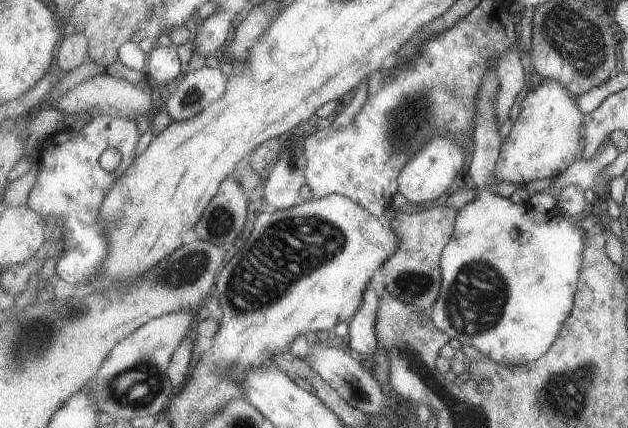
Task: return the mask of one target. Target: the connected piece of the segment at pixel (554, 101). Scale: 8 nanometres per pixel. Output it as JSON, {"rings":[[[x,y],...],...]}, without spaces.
{"rings":[[[550,78],[543,79],[539,86],[527,93],[521,102],[519,116],[512,124],[506,142],[501,146],[496,167],[498,181],[505,180],[524,186],[532,180],[554,180],[557,175],[561,175],[569,166],[580,160],[585,146],[582,133],[584,134],[586,115],[582,112],[577,98],[565,84]]]}

